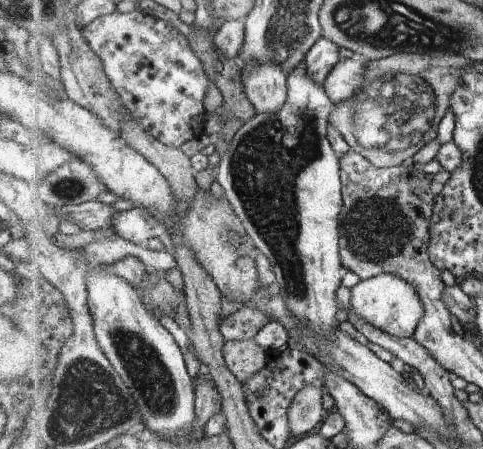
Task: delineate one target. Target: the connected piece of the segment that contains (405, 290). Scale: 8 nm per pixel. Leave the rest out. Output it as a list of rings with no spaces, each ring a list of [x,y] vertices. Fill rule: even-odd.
[[[380,273],[370,279],[362,279],[351,290],[351,299],[347,303],[359,316],[399,338],[415,338],[426,314],[426,304],[414,284],[395,273]]]

